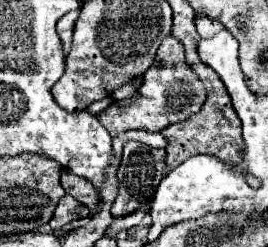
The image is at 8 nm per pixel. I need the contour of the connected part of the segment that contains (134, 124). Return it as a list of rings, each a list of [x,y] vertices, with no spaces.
[[[165,37],[161,47],[155,53],[155,61],[151,69],[145,73],[147,87],[141,87],[139,93],[127,101],[113,101],[111,107],[107,107],[103,113],[97,115],[101,125],[111,133],[111,137],[129,131],[129,129],[143,129],[149,133],[163,131],[165,127],[185,121],[193,113],[197,113],[205,101],[205,89],[203,83],[195,77],[195,73],[187,67],[183,57],[183,47],[175,37]]]

